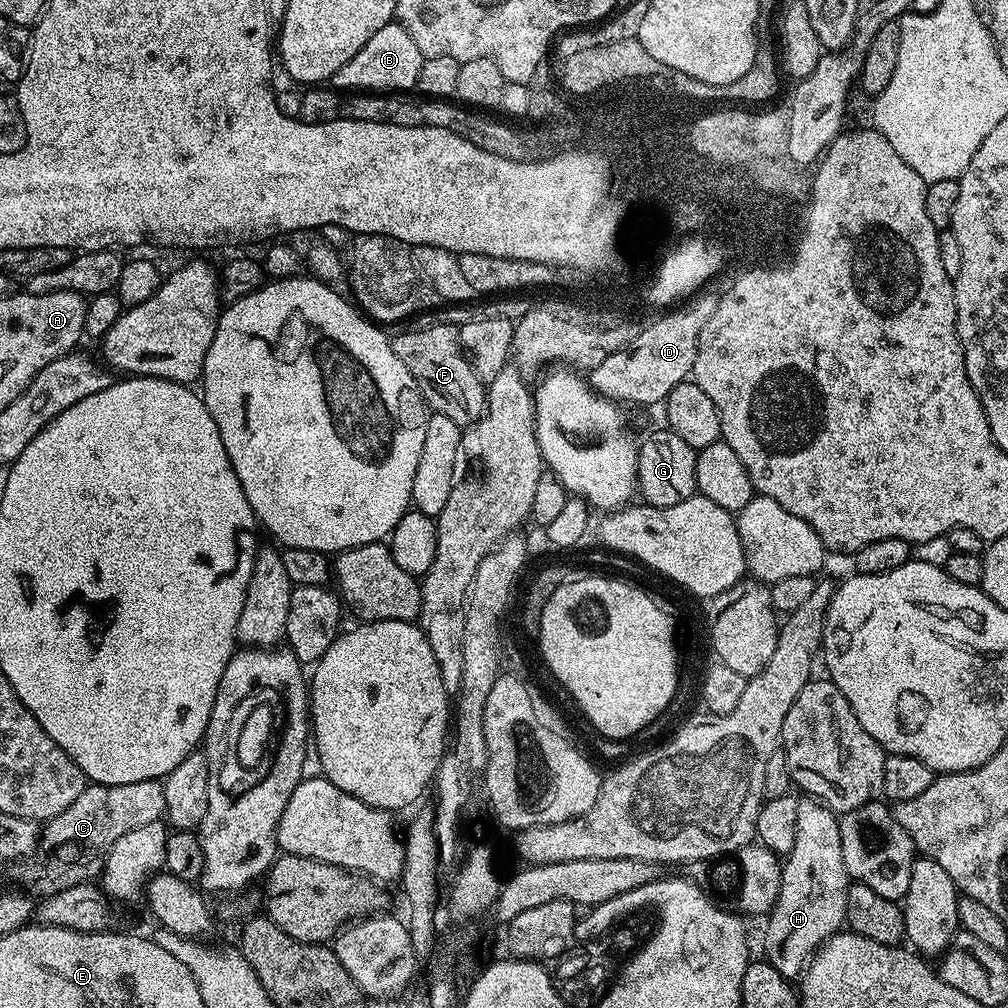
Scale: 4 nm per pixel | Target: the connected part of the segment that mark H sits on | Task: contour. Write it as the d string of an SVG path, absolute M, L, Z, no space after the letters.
M798 799L798 831L794 834L794 850L783 857L778 877L780 889L777 892L775 889L774 903L767 913L768 925L764 928L763 955L768 964L778 970L778 974L799 977L808 967L812 955L835 932L845 927L849 883L846 862L842 862L842 834L837 813L831 812L819 799Z

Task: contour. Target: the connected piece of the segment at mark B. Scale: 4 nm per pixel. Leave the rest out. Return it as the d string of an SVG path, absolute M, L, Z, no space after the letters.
M393 22L382 26L382 30L378 30L378 34L374 34L374 38L370 38L370 42L366 42L366 46L362 46L362 50L358 50L346 66L342 66L342 70L333 74L330 84L336 90L352 88L348 90L367 90L372 94L392 94L400 90L396 88L412 90L418 82L418 73L422 71L425 59L422 50L418 50L418 42L406 34L401 24Z

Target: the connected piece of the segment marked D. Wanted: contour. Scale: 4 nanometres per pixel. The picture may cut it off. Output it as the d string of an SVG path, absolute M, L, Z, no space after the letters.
M705 294L697 295L695 298L689 299L687 302L681 303L679 307L675 310L669 311L667 314L669 316L664 316L661 320L656 320L653 324L648 324L645 328L641 327L632 341L624 348L620 348L614 354L610 354L605 358L603 362L598 365L595 365L591 369L592 376L590 375L590 383L593 388L602 396L608 397L609 400L614 400L617 402L625 402L624 400L629 400L632 404L656 404L659 405L661 402L667 400L670 390L674 390L674 386L678 386L682 381L689 379L692 375L692 367L694 366L694 358L696 357L696 343L698 338L702 334L702 326L706 326L706 322L710 320L710 314L714 314L716 309L717 297L713 296L704 296Z

